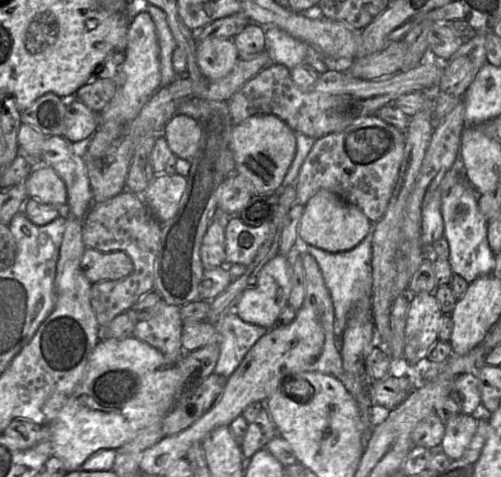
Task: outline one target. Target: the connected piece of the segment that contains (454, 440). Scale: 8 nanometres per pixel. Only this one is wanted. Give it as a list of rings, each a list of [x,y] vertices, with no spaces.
[[[464,414],[452,421],[445,430],[439,449],[451,460],[461,459],[478,425],[478,414]]]

